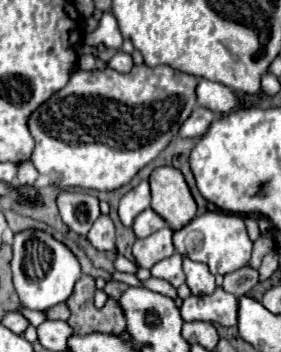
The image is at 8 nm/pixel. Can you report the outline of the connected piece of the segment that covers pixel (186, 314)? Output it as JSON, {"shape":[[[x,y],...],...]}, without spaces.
{"shape":[[[222,288],[204,296],[188,296],[180,308],[185,322],[218,322],[224,328],[238,322],[238,298]]]}

